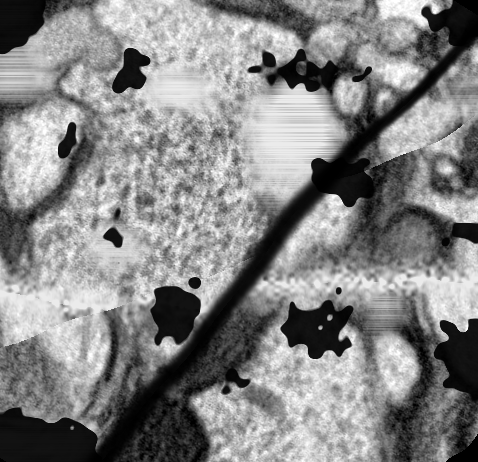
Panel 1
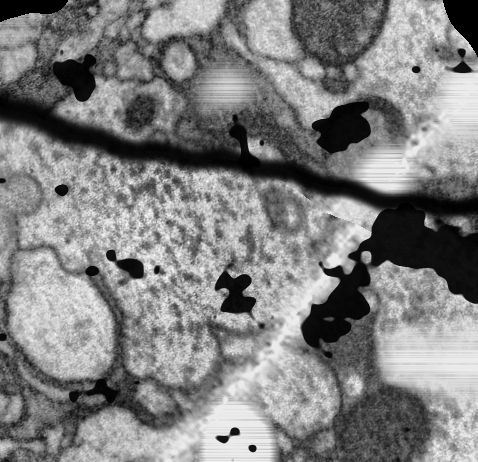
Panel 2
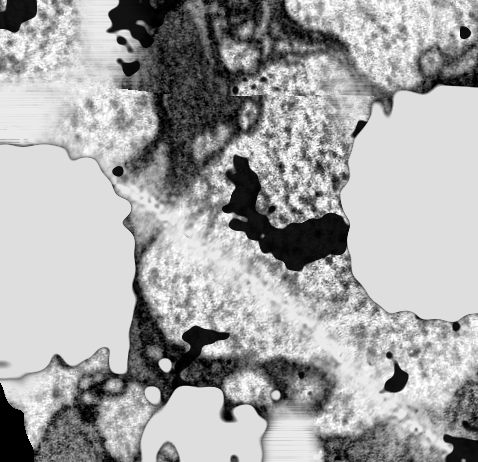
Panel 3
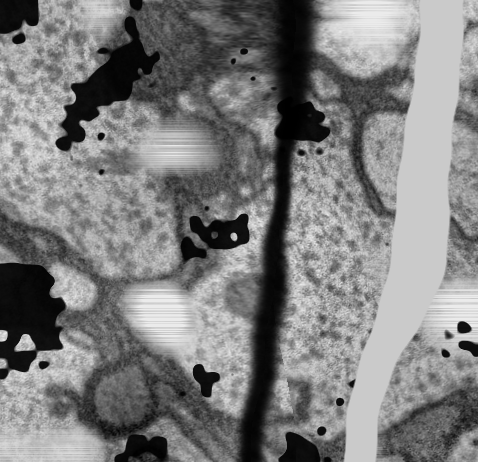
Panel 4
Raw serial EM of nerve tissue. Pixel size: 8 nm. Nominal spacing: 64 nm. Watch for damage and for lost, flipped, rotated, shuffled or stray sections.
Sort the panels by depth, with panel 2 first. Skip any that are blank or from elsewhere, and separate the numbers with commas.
2, 4, 1, 3

